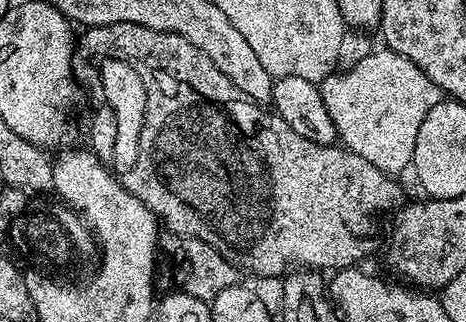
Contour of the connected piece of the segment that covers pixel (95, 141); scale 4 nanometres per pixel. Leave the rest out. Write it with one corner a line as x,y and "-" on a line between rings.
85,53
79,65
73,65
73,77
82,90
89,89
89,141
96,153
116,176
118,183
131,193
131,165
135,163
135,135
141,133
143,117
147,113
147,93
141,79
125,65
115,63
113,55

